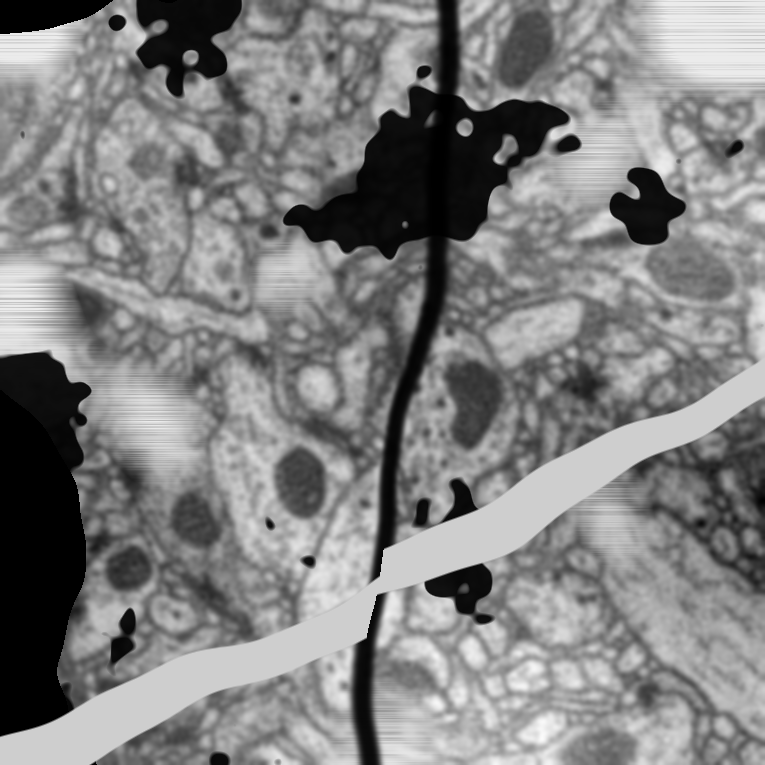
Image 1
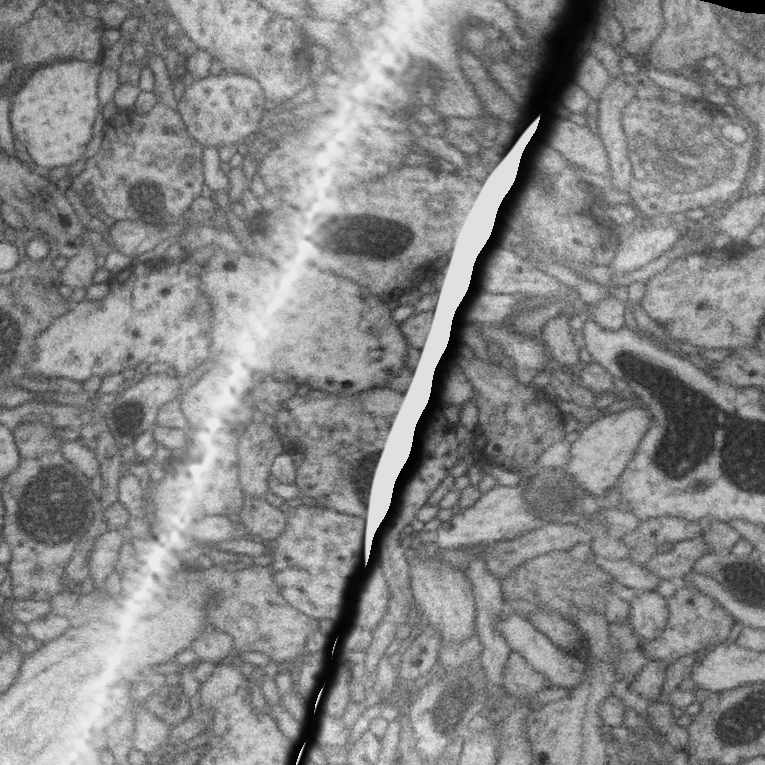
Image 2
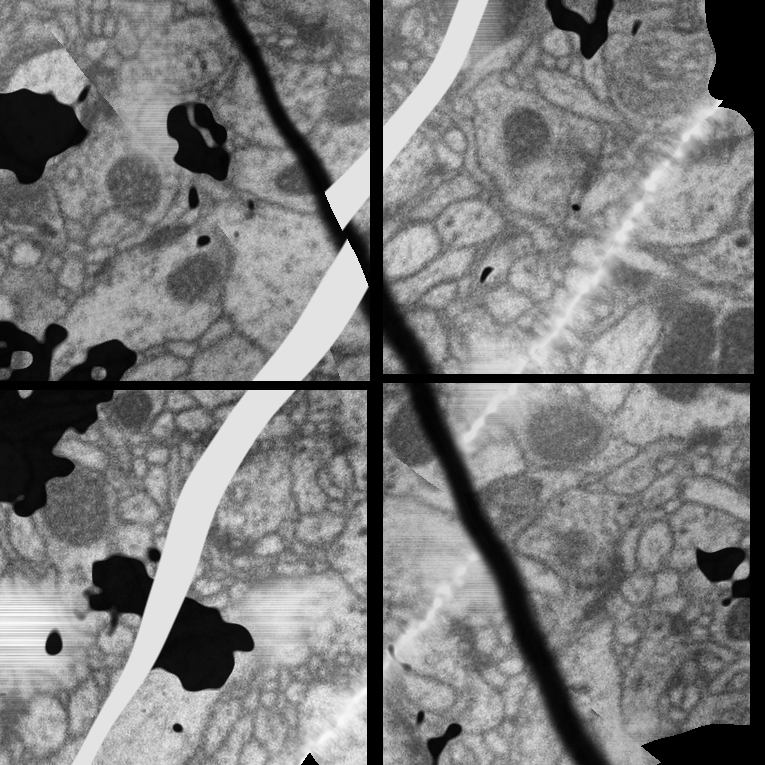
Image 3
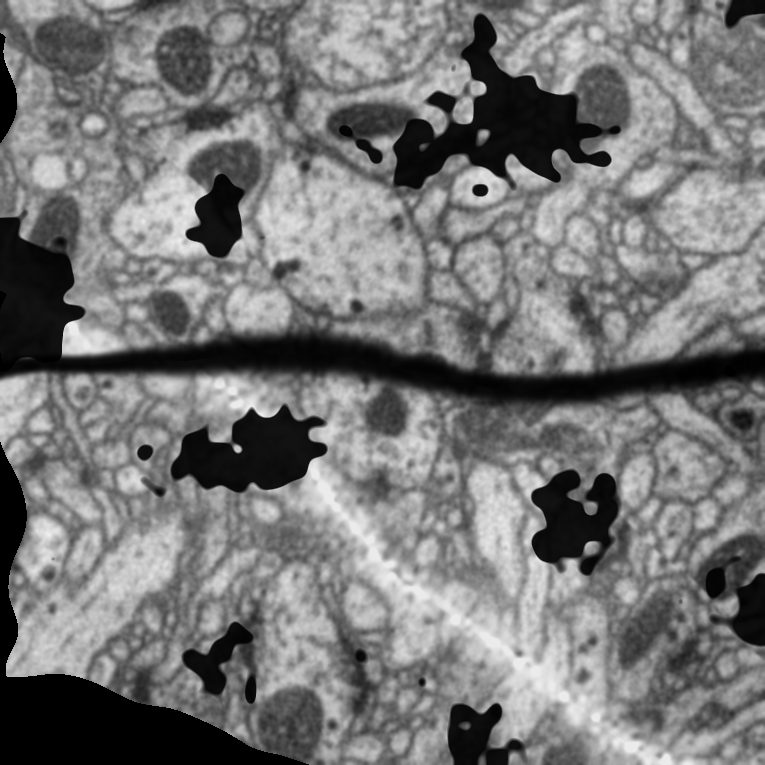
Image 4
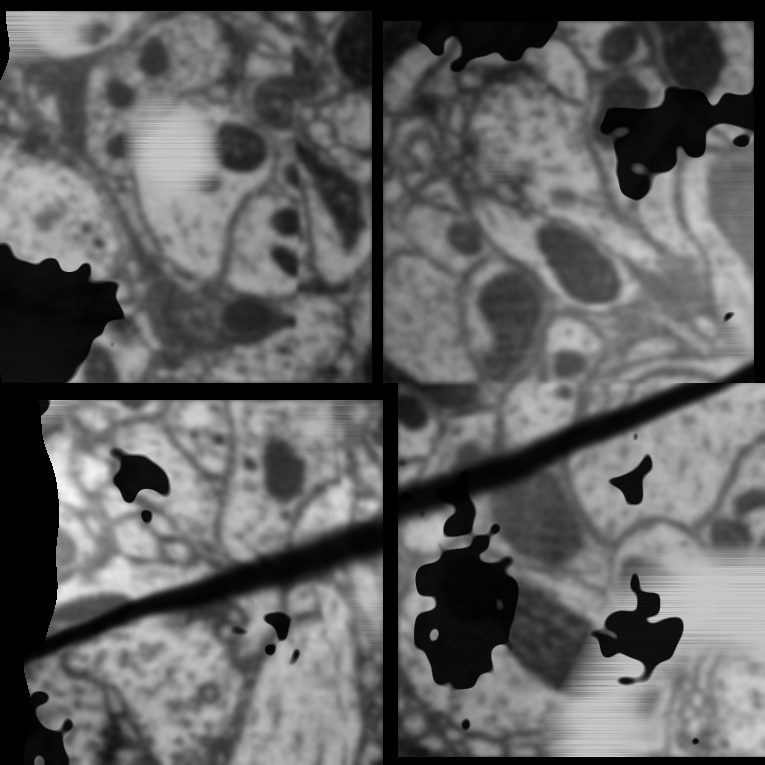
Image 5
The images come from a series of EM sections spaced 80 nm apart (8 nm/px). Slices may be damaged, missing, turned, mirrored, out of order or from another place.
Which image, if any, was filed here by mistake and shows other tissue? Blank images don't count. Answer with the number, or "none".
5

